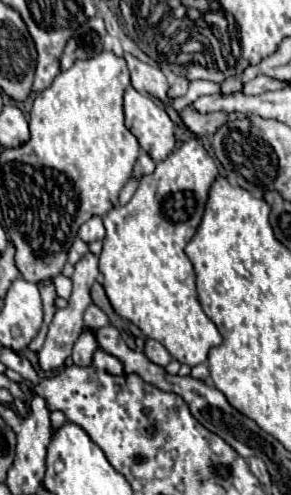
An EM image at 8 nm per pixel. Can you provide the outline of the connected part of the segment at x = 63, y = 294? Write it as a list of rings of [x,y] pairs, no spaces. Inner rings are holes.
[[[58,274],[58,276],[54,276],[54,286],[56,286],[56,292],[60,298],[66,298],[66,300],[70,298],[70,294],[72,294],[72,280],[70,278]]]

